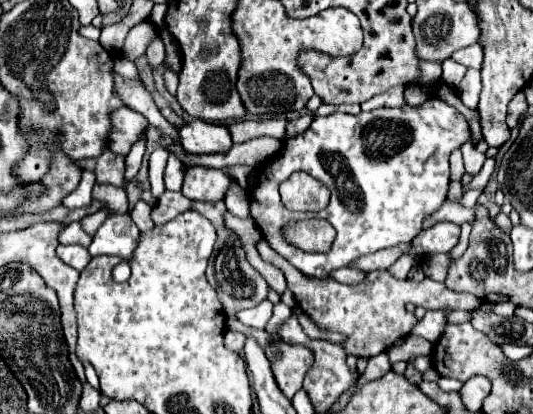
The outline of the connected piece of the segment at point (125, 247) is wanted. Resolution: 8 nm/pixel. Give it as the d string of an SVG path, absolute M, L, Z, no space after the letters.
M130 213L116 215L114 219L106 219L102 227L96 231L92 245L88 247L90 255L118 255L130 261L136 245L138 245L140 231L136 229Z

